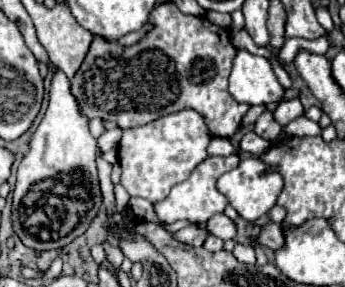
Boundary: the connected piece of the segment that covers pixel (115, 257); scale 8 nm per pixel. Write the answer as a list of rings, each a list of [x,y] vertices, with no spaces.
[[[104,242],[102,246],[106,248],[108,262],[112,264],[112,268],[114,268],[114,270],[120,270],[120,264],[122,264],[122,260],[124,260],[124,254],[122,254],[122,250],[120,250],[118,246],[112,246],[112,244],[108,244],[108,242]]]

